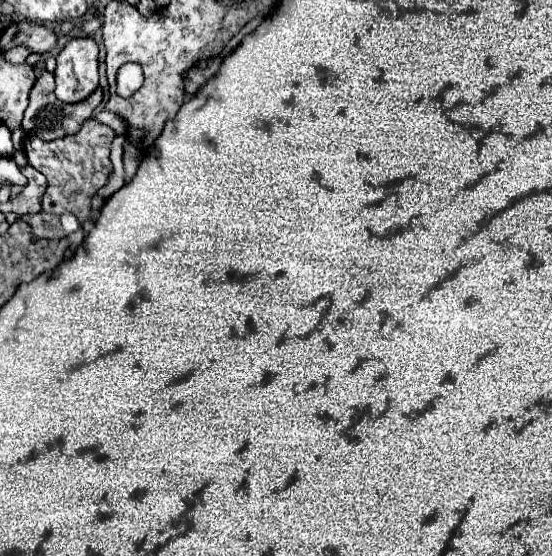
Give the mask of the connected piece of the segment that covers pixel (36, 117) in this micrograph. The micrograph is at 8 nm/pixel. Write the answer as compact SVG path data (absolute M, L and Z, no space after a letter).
M46 71L46 73L42 73L42 77L38 77L38 81L34 83L34 87L30 91L30 103L24 111L22 127L26 133L38 133L38 137L42 137L44 141L54 141L54 139L60 139L66 135L74 135L82 127L82 123L92 117L94 109L100 103L102 103L102 89L96 89L88 99L84 99L76 105L66 105L66 103L58 101L54 95L54 73Z

